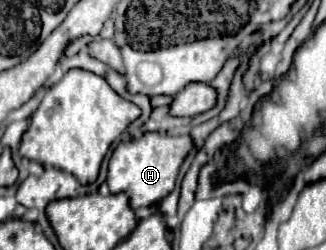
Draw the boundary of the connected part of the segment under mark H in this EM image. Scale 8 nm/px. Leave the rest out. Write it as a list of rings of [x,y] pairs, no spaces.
[[[145,132],[139,140],[123,140],[113,150],[105,182],[111,192],[125,192],[129,196],[131,208],[153,206],[173,190],[181,162],[191,148],[193,140],[189,134],[169,136],[159,132]]]

